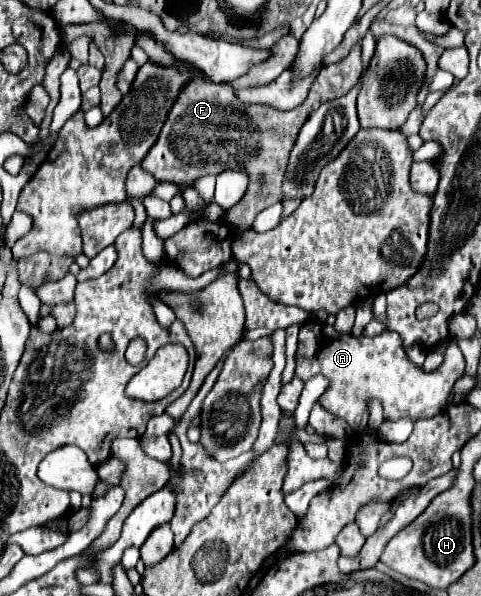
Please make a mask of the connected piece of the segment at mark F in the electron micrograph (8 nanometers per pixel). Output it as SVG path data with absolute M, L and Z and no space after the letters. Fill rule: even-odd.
M355 45L343 61L321 67L307 99L291 111L277 111L263 105L243 105L235 97L235 91L231 87L215 85L207 79L193 79L177 95L159 133L159 139L149 149L141 167L157 181L171 181L177 185L183 185L183 181L187 181L187 185L193 185L195 179L209 173L217 175L223 169L247 169L247 173L251 175L251 185L243 199L235 207L225 211L225 223L237 233L249 231L257 213L269 205L275 205L281 199L283 175L287 171L289 153L307 117L321 103L333 101L349 93L357 83L359 75L361 45ZM259 177L265 177L263 185L259 185Z

